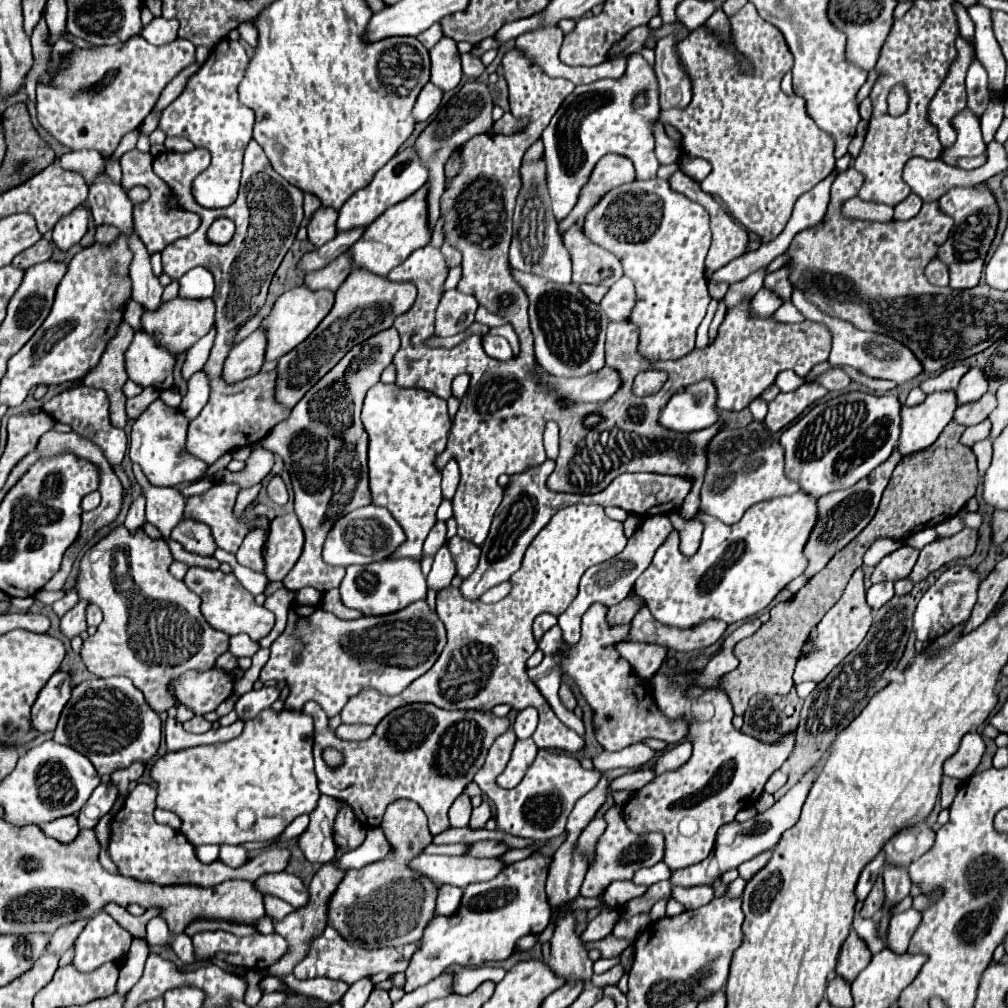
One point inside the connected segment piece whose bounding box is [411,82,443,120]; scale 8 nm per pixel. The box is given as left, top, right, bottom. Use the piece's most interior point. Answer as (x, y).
(427, 102)

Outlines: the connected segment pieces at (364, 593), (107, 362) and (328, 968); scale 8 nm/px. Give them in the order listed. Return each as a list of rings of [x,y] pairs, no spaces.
[[[411,558],[371,562],[365,566],[347,566],[347,574],[345,574],[339,590],[341,590],[341,600],[345,602],[345,606],[363,610],[365,616],[391,614],[411,602],[427,598],[425,576],[421,574],[419,562],[415,562]]]
[[[123,320],[117,326],[115,336],[109,340],[99,366],[95,366],[87,376],[85,376],[85,386],[91,388],[103,388],[111,400],[111,422],[113,426],[125,428],[127,424],[127,412],[125,412],[125,402],[127,396],[123,394],[123,384],[127,382],[127,372],[123,370],[123,354],[127,346],[131,344],[133,338],[133,328]]]
[[[331,926],[325,928],[325,932],[313,940],[309,954],[294,968],[293,975],[299,980],[307,980],[307,978],[317,978],[317,976],[325,976],[325,978],[333,978],[333,980],[343,980],[347,984],[353,984],[365,976],[377,974],[377,972],[403,972],[407,968],[409,960],[401,958],[401,948],[387,948],[387,950],[359,950],[359,946],[351,946],[347,940],[343,940]]]

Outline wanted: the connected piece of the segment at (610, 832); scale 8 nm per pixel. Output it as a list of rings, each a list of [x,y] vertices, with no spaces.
[[[615,804],[603,814],[607,822],[605,834],[599,838],[597,844],[597,854],[595,862],[585,875],[580,888],[580,895],[589,898],[589,896],[599,896],[603,888],[607,888],[613,880],[631,880],[631,874],[643,866],[653,866],[663,858],[663,836],[661,834],[631,834],[623,822],[623,812]]]

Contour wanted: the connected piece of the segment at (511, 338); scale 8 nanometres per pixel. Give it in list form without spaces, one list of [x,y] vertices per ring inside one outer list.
[[[505,324],[500,327],[491,328],[488,334],[505,337],[511,345],[513,355],[517,356],[517,354],[519,354],[520,350],[519,340],[511,325]]]

